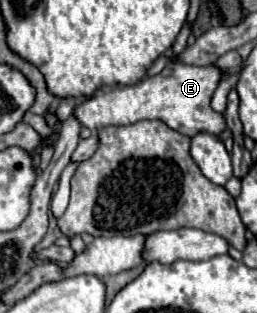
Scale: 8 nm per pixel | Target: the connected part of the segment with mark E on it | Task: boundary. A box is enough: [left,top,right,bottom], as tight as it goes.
[76,64,228,136]

